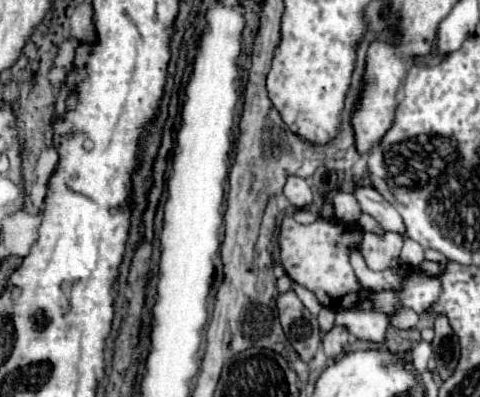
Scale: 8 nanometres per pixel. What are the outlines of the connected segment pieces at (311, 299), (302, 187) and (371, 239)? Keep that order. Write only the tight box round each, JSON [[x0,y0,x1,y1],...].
[[292,285,322,315],[284,177,312,209],[358,232,404,271]]

